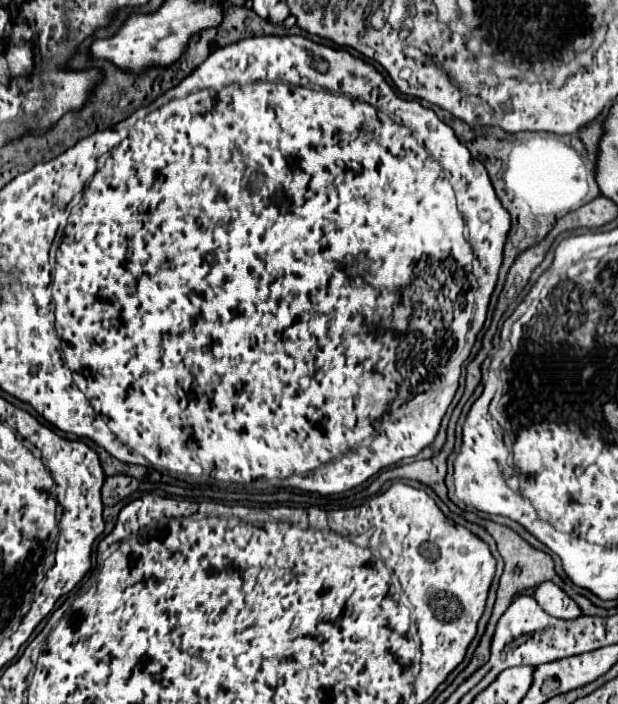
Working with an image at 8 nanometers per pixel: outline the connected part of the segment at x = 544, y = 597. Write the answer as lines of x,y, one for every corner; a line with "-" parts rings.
550,581
536,587
534,599
540,603
540,607
548,615
552,615
556,619
576,619
582,615
580,607
560,587
556,587

